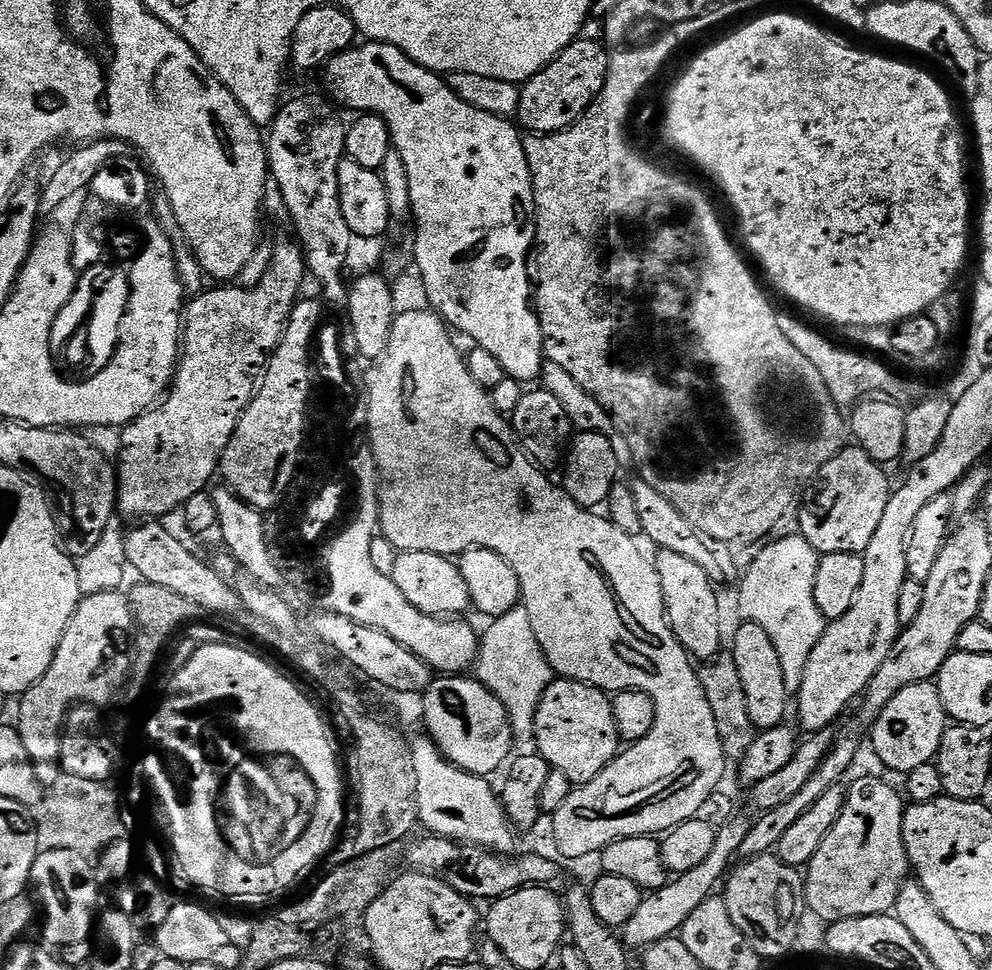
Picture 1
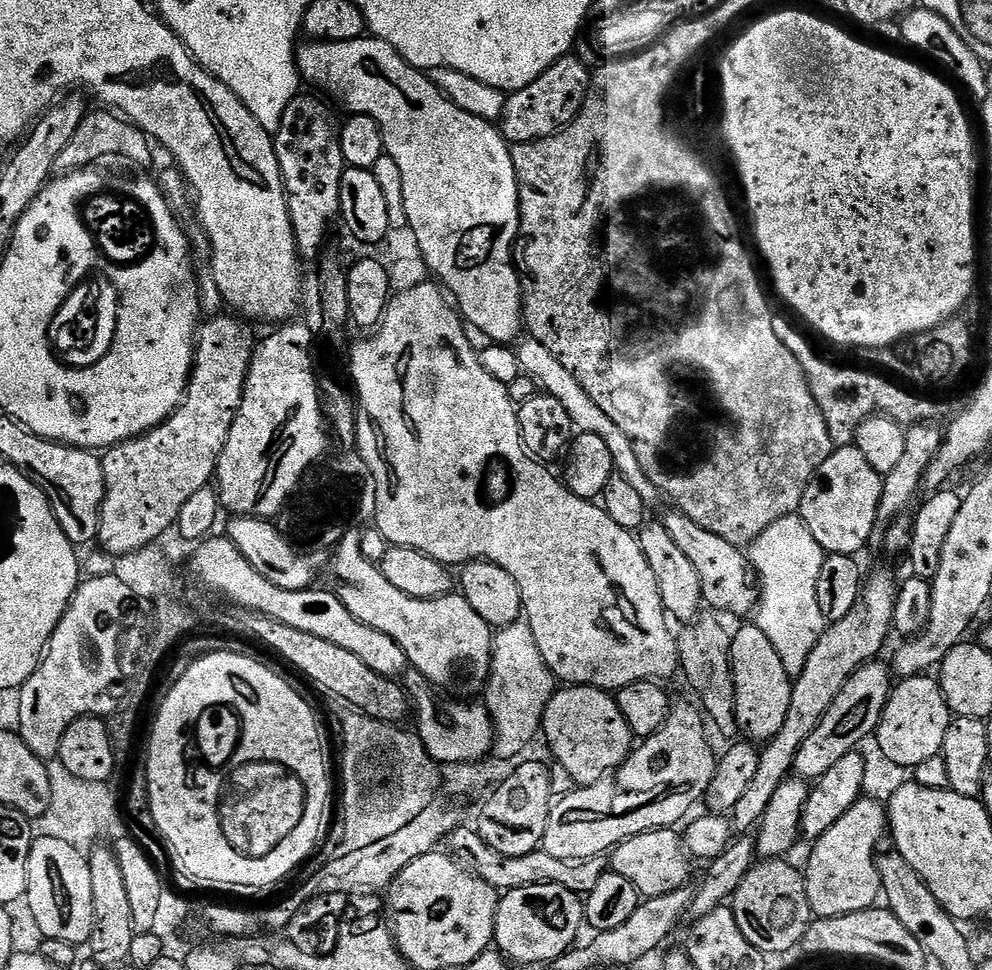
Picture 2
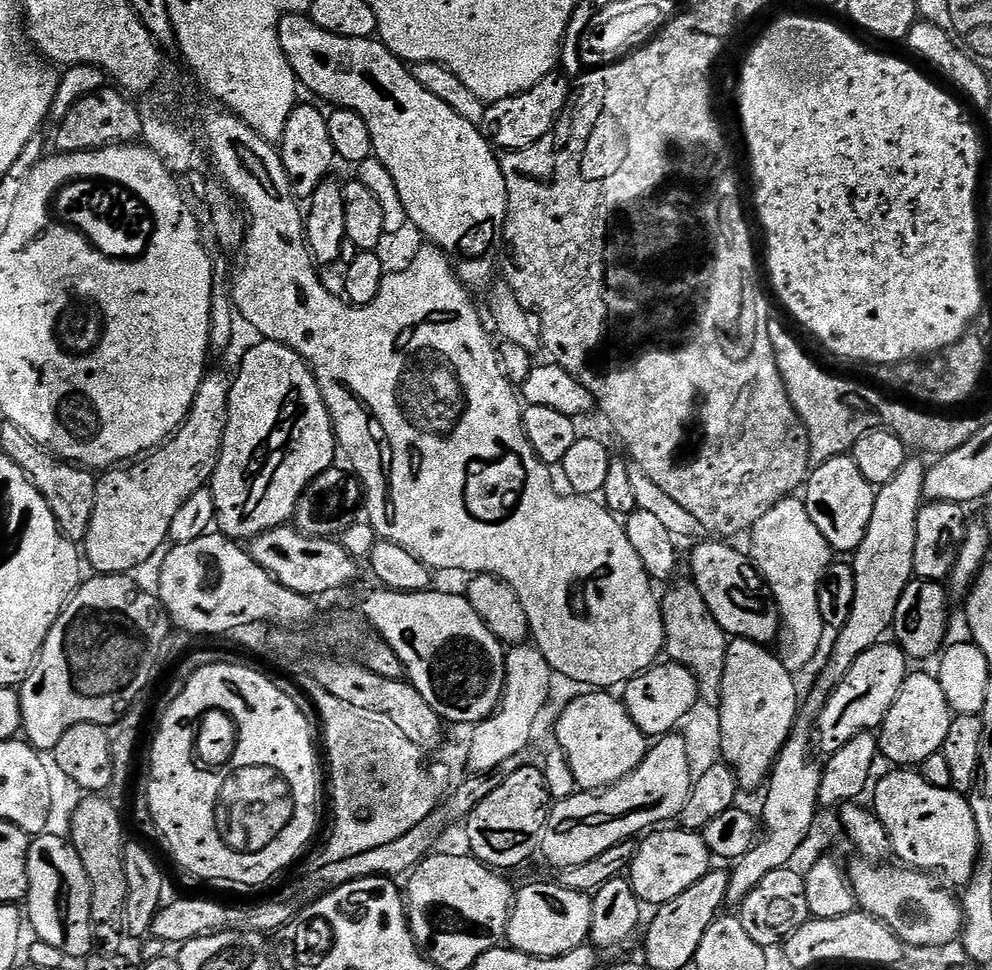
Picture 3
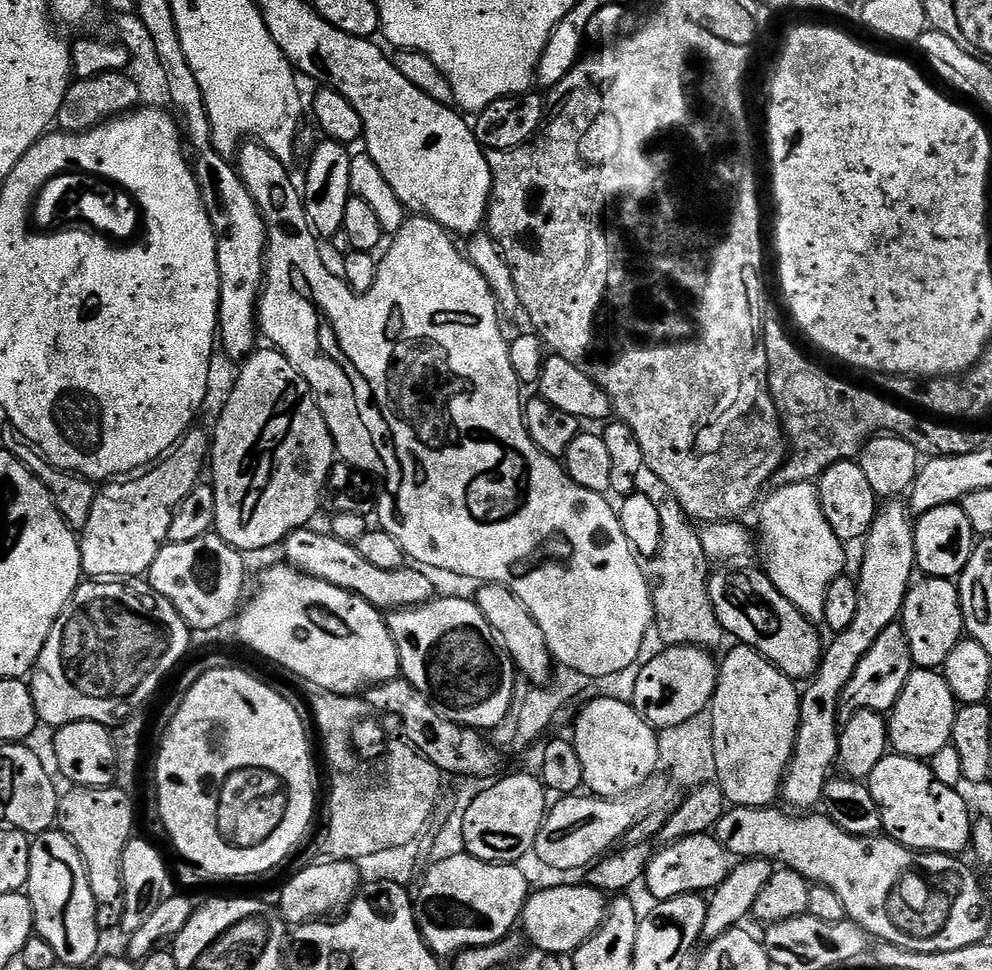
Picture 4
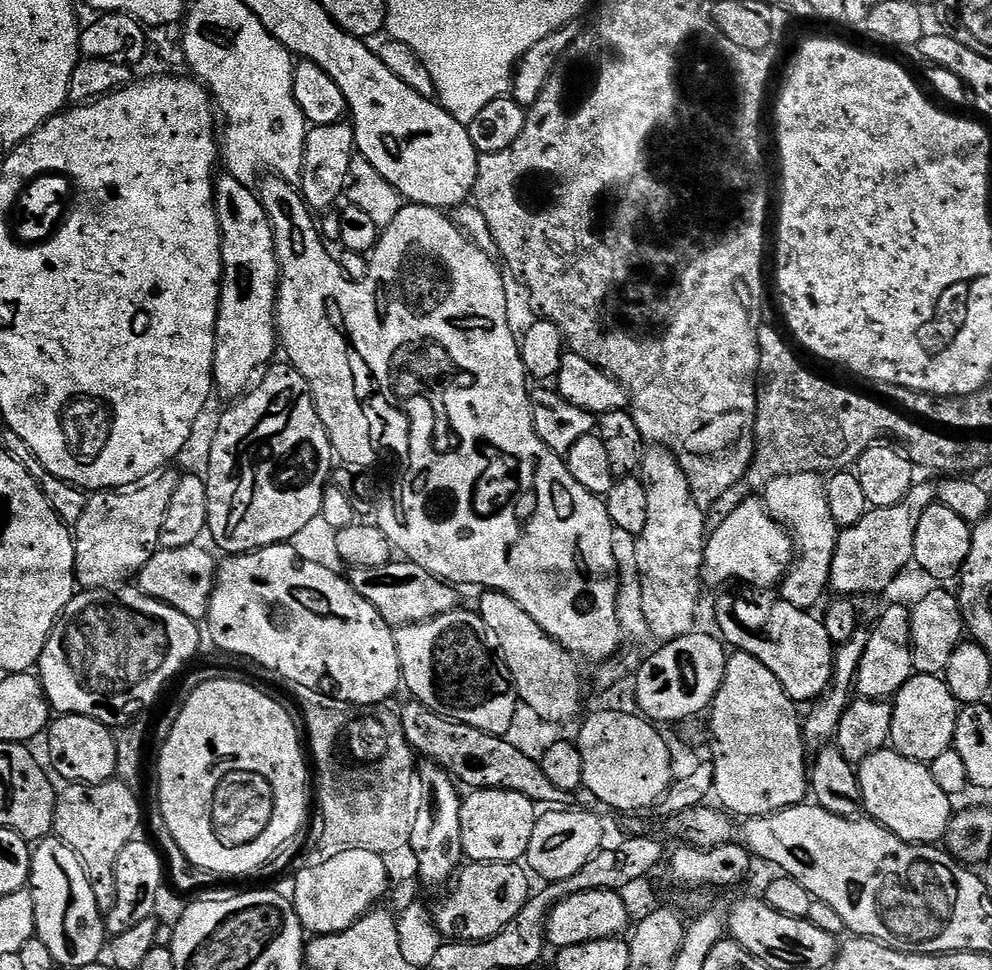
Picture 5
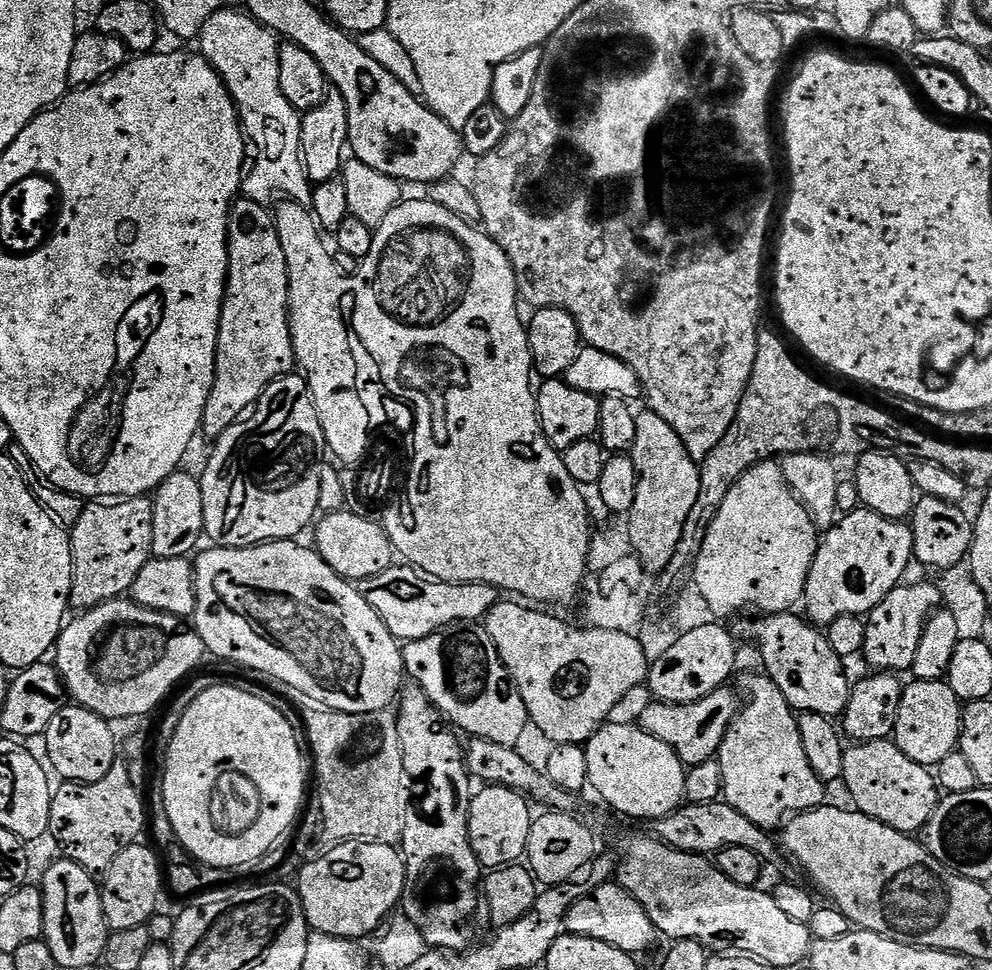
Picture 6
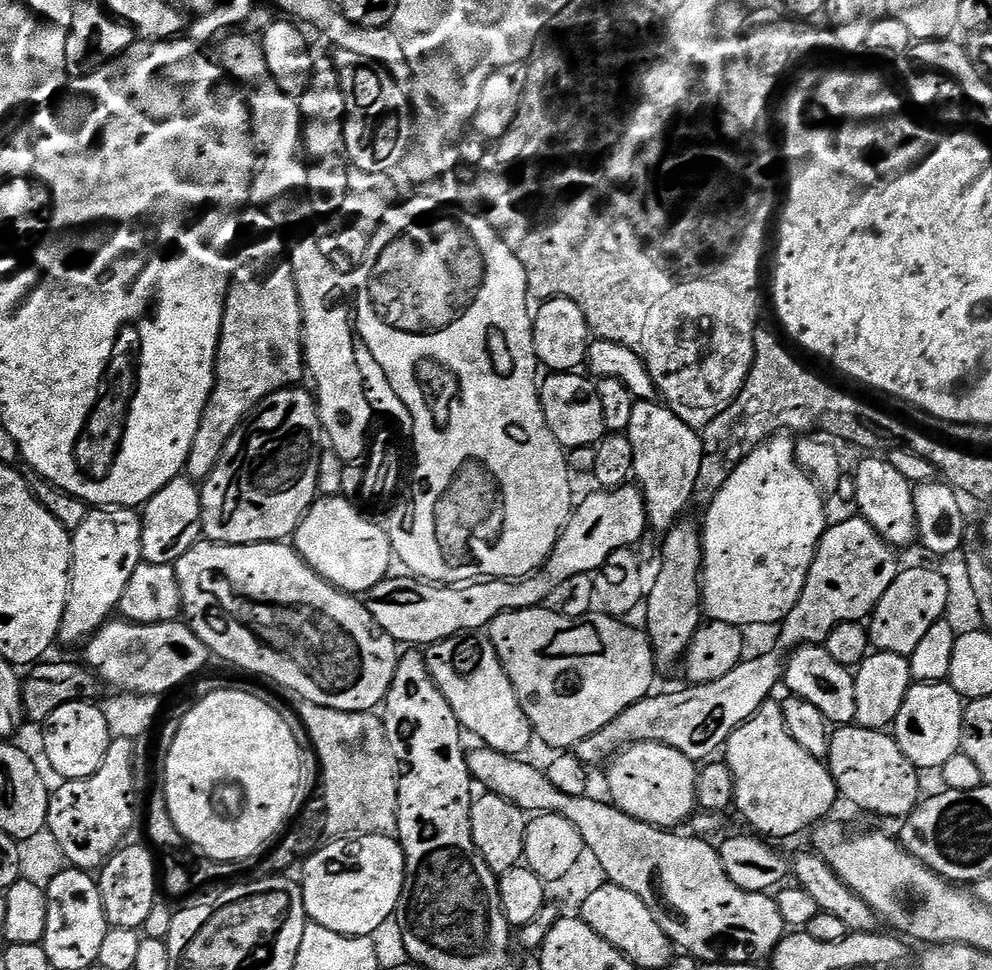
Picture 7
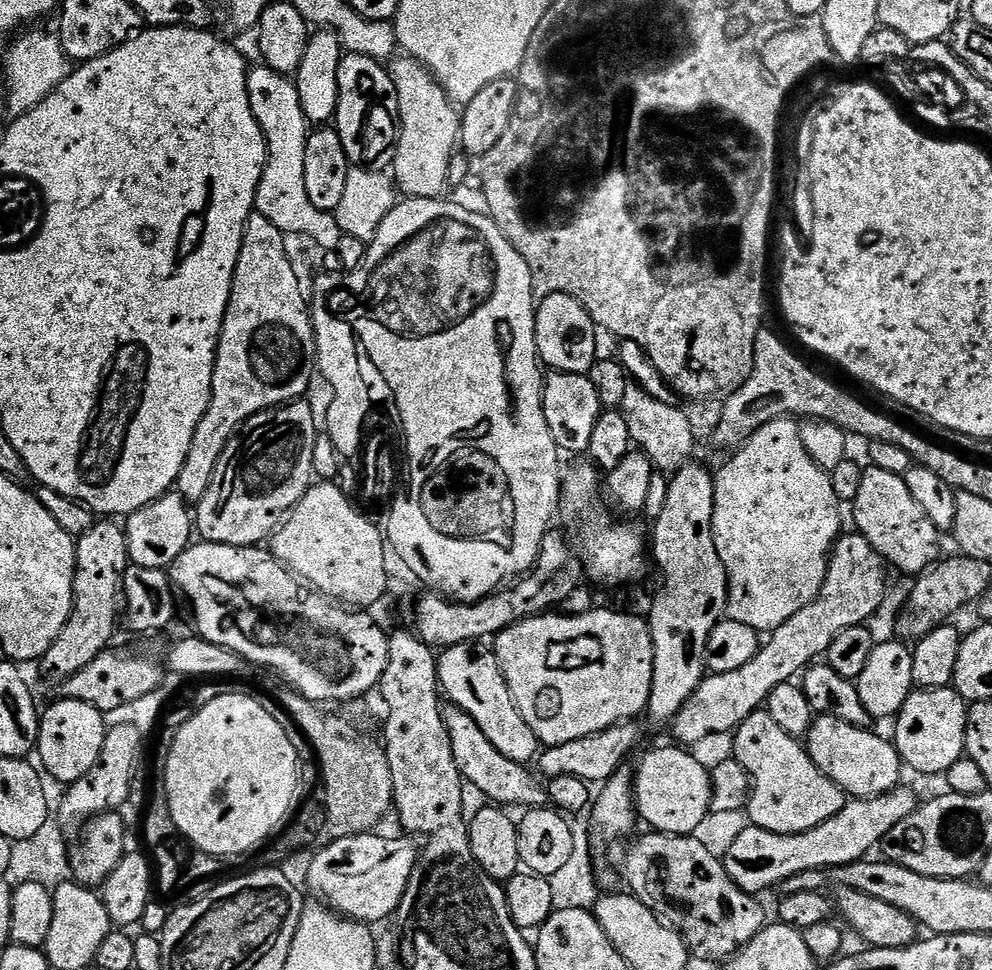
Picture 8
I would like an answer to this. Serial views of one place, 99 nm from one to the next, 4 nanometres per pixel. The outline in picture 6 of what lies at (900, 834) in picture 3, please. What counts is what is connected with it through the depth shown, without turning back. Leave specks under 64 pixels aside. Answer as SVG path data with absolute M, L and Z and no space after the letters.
M891 739L853 743L844 754L842 784L848 787L856 803L853 804L855 811L865 812L870 818L909 834L923 829L938 803L935 775L925 765L906 758Z

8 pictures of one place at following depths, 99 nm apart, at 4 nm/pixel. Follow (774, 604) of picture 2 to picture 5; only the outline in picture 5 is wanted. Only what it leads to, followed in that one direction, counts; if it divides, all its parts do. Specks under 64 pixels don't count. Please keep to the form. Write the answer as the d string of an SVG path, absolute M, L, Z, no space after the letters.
M802 472L800 474L782 474L774 478L763 490L762 499L764 507L768 509L769 514L788 531L792 538L795 559L784 575L782 583L779 585L779 595L786 602L805 610L815 609L815 604L820 599L825 599L824 591L829 591L830 585L828 578L830 576L830 566L834 560L834 550L836 549L836 538L838 529L834 518L830 514L830 502L826 502L826 480L819 472Z

